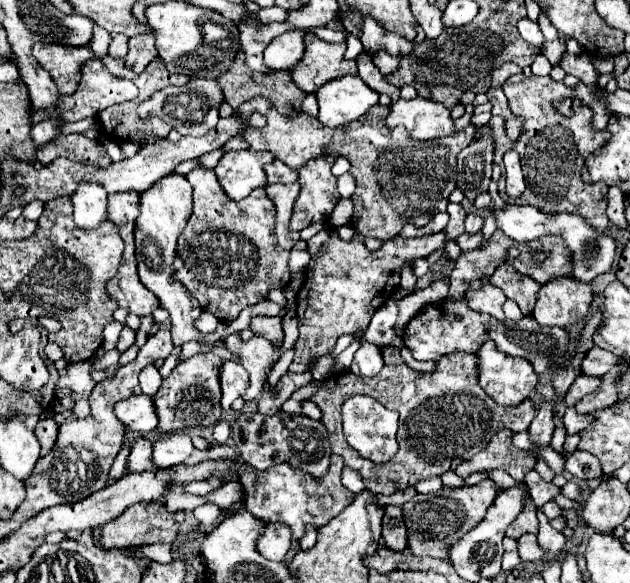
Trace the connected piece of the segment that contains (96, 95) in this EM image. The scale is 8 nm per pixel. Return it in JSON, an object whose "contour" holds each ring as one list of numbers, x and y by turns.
{"contour":[[92,58,88,64,84,64,82,68,82,80,80,80,80,88,70,94,70,96,62,96,60,100,60,116,64,116,66,122,76,122,88,116,98,116,98,112,102,112,104,108,112,106,112,104,120,104,126,100,132,100,138,96,138,88,132,80,128,78,118,78,114,76,98,58]]}

